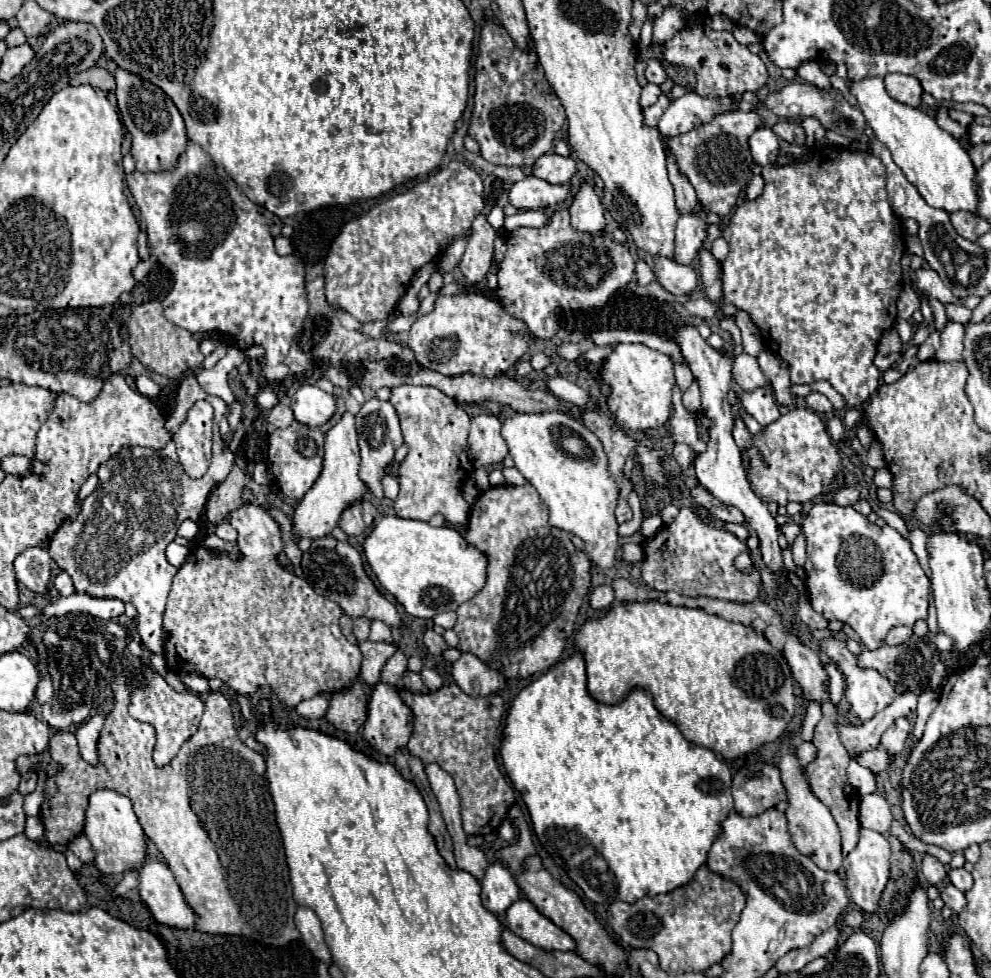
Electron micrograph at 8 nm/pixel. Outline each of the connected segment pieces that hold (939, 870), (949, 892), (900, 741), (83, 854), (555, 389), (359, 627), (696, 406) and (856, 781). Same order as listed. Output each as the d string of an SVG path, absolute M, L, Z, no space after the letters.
M925 855L923 857L923 863L921 863L921 871L925 875L925 879L931 883L931 885L941 885L945 879L947 879L947 871L943 867L943 863L931 855Z
M947 885L947 887L943 889L941 899L945 901L945 905L947 905L955 915L959 915L959 913L965 909L965 905L967 905L965 895L963 895L957 887L953 887L953 885Z
M901 717L901 719L897 719L897 721L883 733L881 745L883 745L889 753L899 755L899 753L905 749L905 743L907 743L909 733L911 733L911 723L909 723L905 717Z
M79 835L75 837L71 843L69 843L69 849L83 861L83 863L91 863L93 861L93 849L91 849L91 843L85 835Z
M559 375L549 377L549 379L545 379L545 385L557 399L563 399L563 401L569 401L569 403L581 405L581 407L591 407L593 405L591 395L585 389L577 387L575 383L567 381L565 377L559 377Z
M357 617L357 619L353 619L353 625L355 625L355 637L359 637L359 639L367 639L369 637L369 625L371 625L369 619Z
M693 381L692 385L683 393L682 403L684 407L691 413L701 412L701 394L698 382Z
M855 759L849 761L847 779L849 779L849 783L853 785L853 789L857 789L859 795L875 793L875 777L873 777L873 773L871 773L867 767L859 765Z

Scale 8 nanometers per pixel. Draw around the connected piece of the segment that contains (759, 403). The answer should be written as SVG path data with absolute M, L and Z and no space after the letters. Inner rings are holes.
M763 387L741 393L739 401L745 407L745 411L749 415L753 415L761 425L769 425L781 417L781 411L775 403L773 393L767 393L767 389L763 389Z

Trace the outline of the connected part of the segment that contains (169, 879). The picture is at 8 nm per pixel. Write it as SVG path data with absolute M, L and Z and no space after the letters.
M155 859L145 863L139 875L139 895L155 921L179 929L195 927L197 915L185 903L185 895L181 895L181 887L165 863Z

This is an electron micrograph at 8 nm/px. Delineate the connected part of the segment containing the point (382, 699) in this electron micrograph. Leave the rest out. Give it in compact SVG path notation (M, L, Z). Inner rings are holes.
M377 683L371 693L363 737L381 755L391 757L399 747L407 745L411 729L413 713L403 703L397 689L387 683Z

